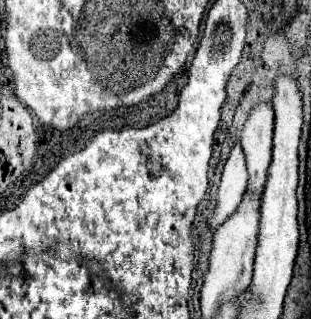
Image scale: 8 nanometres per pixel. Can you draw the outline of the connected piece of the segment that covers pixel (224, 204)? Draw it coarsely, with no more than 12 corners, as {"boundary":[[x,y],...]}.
{"boundary":[[236,144],[222,172],[216,208],[216,230],[238,208],[246,192],[246,162]]}

